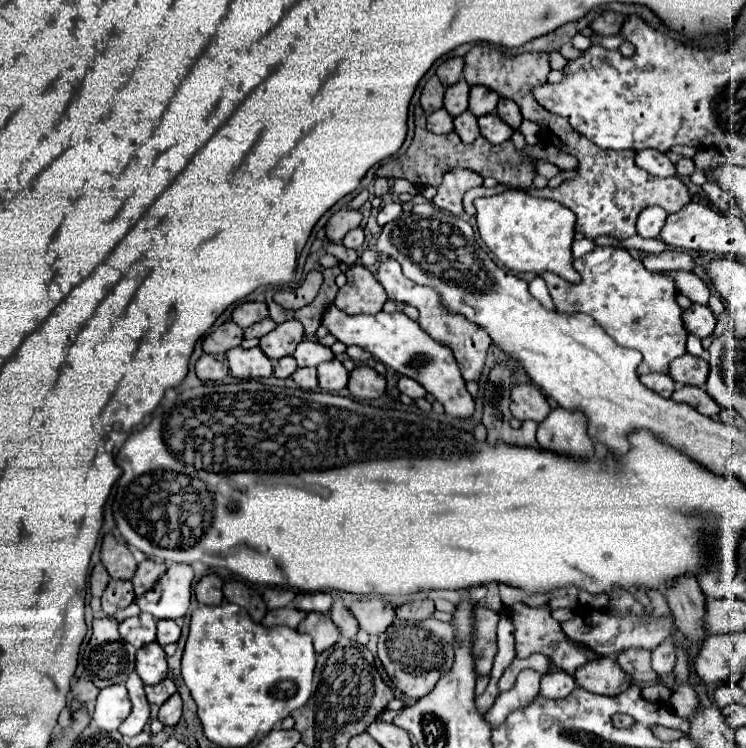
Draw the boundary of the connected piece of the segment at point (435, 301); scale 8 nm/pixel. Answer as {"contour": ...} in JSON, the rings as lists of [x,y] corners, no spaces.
{"contour":[[[387,258],[385,262],[381,262],[381,266],[377,270],[377,280],[385,288],[389,300],[405,302],[405,304],[411,304],[411,306],[415,306],[419,310],[421,328],[431,338],[439,340],[441,344],[445,344],[445,346],[449,346],[453,350],[455,360],[457,360],[465,380],[475,380],[477,382],[481,378],[481,370],[485,366],[487,348],[491,344],[491,338],[485,332],[485,328],[473,324],[471,320],[465,320],[465,316],[457,316],[457,314],[445,312],[445,308],[441,308],[441,298],[437,296],[437,292],[433,292],[433,288],[429,288],[429,286],[419,286],[419,284],[413,284],[409,278],[405,278],[403,272],[401,272],[401,264],[397,264],[397,260],[393,260],[393,258]]]}

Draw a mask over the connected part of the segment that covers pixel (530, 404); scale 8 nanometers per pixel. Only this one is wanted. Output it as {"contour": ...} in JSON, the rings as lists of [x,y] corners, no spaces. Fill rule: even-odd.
{"contour":[[[517,384],[511,390],[511,414],[517,420],[541,422],[549,414],[551,406],[535,384]]]}

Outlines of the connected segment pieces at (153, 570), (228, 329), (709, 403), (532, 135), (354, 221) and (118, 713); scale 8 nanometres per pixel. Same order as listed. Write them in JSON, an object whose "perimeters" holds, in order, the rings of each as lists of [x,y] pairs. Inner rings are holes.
{"perimeters":[[[[147,558],[147,560],[143,560],[141,564],[137,564],[137,572],[135,572],[135,576],[133,576],[133,586],[135,586],[135,594],[137,596],[141,596],[141,594],[145,594],[149,588],[153,588],[153,584],[159,580],[159,576],[161,574],[165,574],[165,564],[161,564],[161,562],[155,562],[155,560],[151,560],[151,558]]],[[[225,322],[217,330],[205,336],[203,340],[203,352],[205,354],[219,354],[227,352],[229,348],[239,346],[243,340],[243,330],[235,322]]],[[[681,386],[673,392],[671,398],[675,402],[685,402],[685,404],[693,406],[695,410],[699,410],[705,416],[715,416],[721,410],[721,406],[705,390],[697,388],[697,386]]],[[[523,120],[521,126],[519,126],[519,132],[525,136],[525,142],[527,142],[529,146],[533,146],[533,144],[539,142],[539,132],[541,132],[541,128],[537,128],[537,124],[531,124],[529,120]]],[[[339,210],[339,212],[335,212],[329,220],[327,220],[327,226],[325,226],[325,234],[327,234],[327,238],[331,240],[331,242],[341,242],[343,240],[343,236],[349,232],[349,230],[353,230],[353,228],[357,228],[359,224],[361,224],[361,212],[357,212],[357,210]]],[[[115,684],[99,692],[93,720],[101,730],[113,732],[129,716],[129,712],[131,712],[131,702],[127,696],[127,688],[123,684]]]]}

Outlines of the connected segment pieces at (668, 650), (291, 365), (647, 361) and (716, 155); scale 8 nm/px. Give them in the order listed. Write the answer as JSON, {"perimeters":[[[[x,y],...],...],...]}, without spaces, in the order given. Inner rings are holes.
{"perimeters":[[[[665,640],[661,642],[657,648],[651,650],[651,666],[659,676],[671,674],[673,666],[675,666],[675,648],[673,642]]],[[[285,356],[281,360],[275,360],[273,368],[275,368],[275,372],[273,372],[275,378],[289,378],[297,370],[297,362],[293,356]]],[[[597,246],[593,252],[573,262],[581,274],[579,284],[569,284],[553,272],[541,272],[549,294],[561,314],[589,314],[619,346],[633,348],[643,354],[639,374],[667,372],[671,360],[685,354],[687,330],[683,326],[683,310],[675,302],[675,282],[667,274],[645,270],[641,260],[623,248]]],[[[699,148],[697,154],[693,156],[693,162],[695,162],[695,168],[703,170],[705,174],[719,168],[719,166],[723,166],[723,164],[727,164],[725,156],[715,148]]]]}

